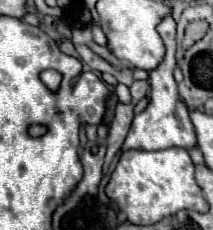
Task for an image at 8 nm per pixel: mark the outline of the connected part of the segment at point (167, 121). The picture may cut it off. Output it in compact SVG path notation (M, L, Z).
M171 16L163 18L163 22L159 22L157 32L161 36L161 40L167 46L167 56L165 60L159 64L157 70L153 70L149 74L149 84L151 84L151 94L149 94L149 104L141 114L135 114L131 130L121 146L121 151L131 150L131 148L139 148L139 150L163 150L163 148L171 148L171 146L179 146L179 148L193 148L197 146L195 142L195 126L189 118L189 110L187 106L181 102L179 92L177 92L177 84L173 80L173 68L175 68L175 20Z

